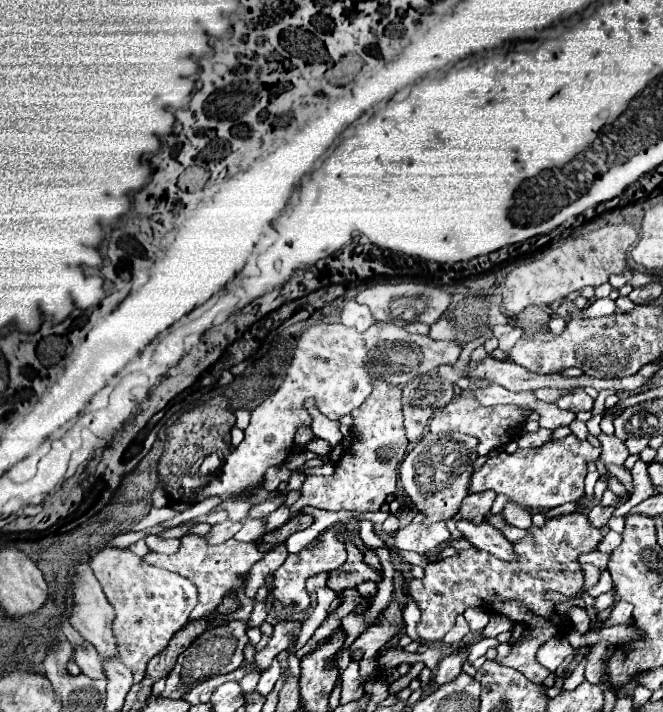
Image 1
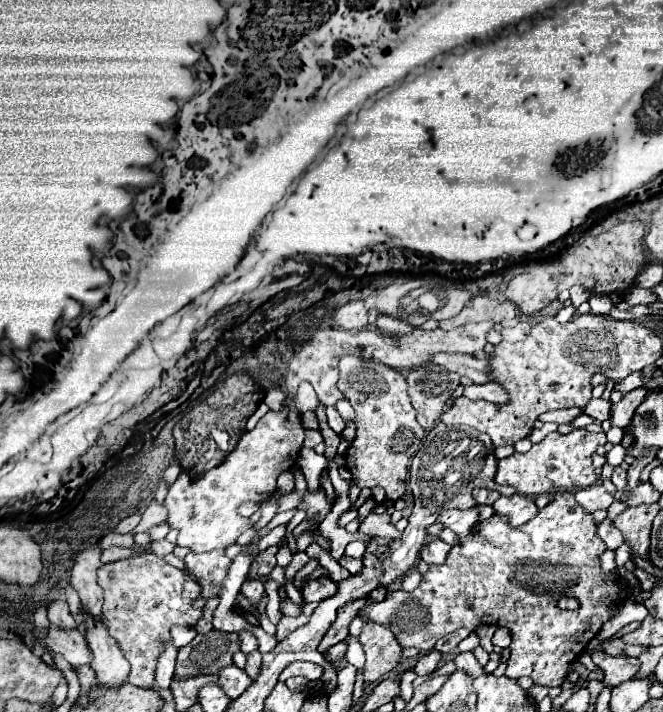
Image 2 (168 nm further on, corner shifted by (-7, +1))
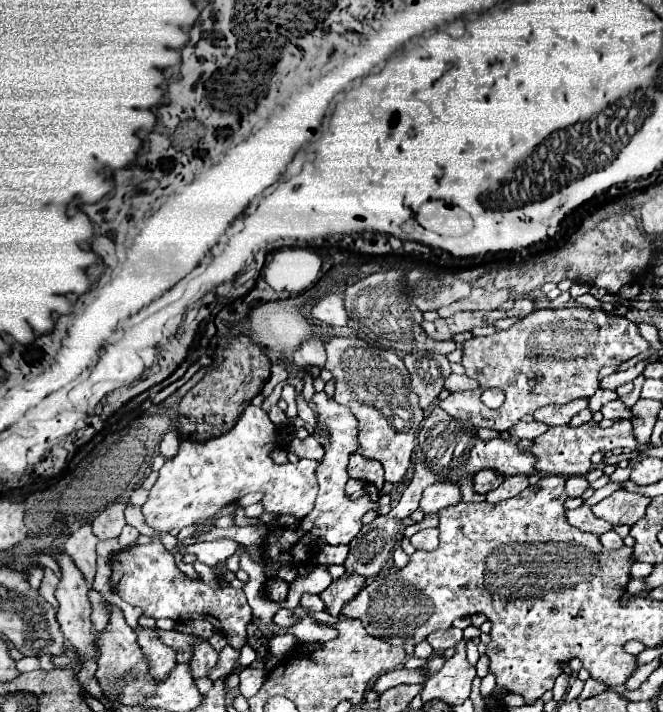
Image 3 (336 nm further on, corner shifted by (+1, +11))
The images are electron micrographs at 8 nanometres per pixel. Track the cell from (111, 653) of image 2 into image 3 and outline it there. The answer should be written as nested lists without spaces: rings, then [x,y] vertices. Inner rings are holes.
[[[57,549],[57,555],[55,555],[55,561],[59,565],[59,573],[61,573],[61,579],[59,579],[59,585],[55,589],[55,599],[59,601],[59,609],[57,609],[57,621],[61,625],[61,631],[69,643],[69,647],[85,661],[89,657],[95,657],[97,655],[97,649],[95,649],[95,639],[97,639],[97,633],[93,631],[93,625],[91,625],[91,603],[87,599],[87,593],[91,589],[91,585],[85,581],[83,573],[75,567],[75,563],[71,561],[71,557],[67,557],[67,553],[63,553],[61,549]]]

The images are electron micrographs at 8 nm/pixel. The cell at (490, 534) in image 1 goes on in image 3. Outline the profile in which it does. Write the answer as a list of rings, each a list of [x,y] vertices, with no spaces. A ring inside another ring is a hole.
[[[439,481],[423,491],[421,509],[425,513],[437,513],[447,505],[455,505],[455,501],[461,501],[459,487],[453,481]]]

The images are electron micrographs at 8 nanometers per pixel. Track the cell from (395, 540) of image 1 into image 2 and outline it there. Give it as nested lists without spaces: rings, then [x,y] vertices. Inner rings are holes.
[[[371,513],[359,527],[361,533],[367,533],[371,537],[389,537],[389,539],[399,539],[401,531],[397,531],[397,527],[393,523],[389,523],[389,513],[383,515],[375,515]]]

